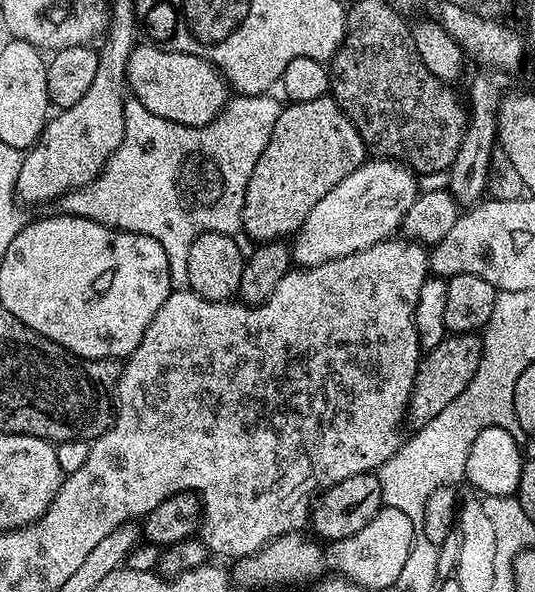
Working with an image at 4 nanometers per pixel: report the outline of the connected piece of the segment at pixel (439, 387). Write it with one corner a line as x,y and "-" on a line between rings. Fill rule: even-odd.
476,332
467,334
449,333
442,340
442,344
438,344
433,350
427,351
420,359
420,367
416,373
416,379
412,385
412,395
408,401
407,421
413,422
413,427
419,428
430,424
430,420
434,420
434,416
438,416
438,412
442,412
442,408
446,408
446,404
450,404
450,400
455,400
461,392
466,392
466,384
470,384
470,380
474,380
474,372
478,372
478,364
484,355
485,339
480,339
481,335

